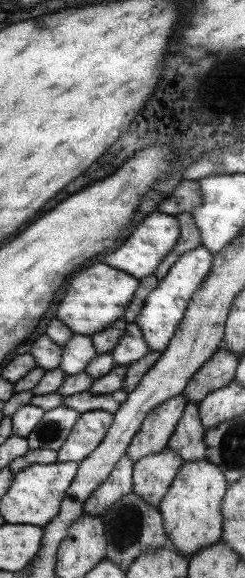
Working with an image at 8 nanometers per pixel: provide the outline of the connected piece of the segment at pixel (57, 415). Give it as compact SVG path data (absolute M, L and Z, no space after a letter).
M60 405L45 411L41 419L34 425L25 438L30 450L38 448L58 451L66 441L79 412Z

